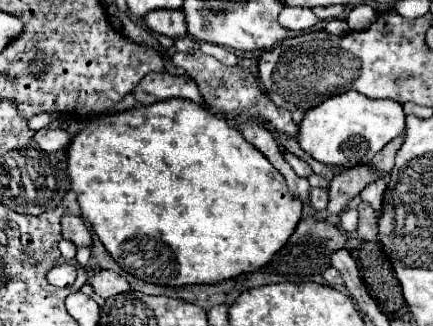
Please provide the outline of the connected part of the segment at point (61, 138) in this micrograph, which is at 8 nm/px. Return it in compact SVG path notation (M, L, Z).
M50 127L50 129L36 131L32 141L36 141L36 145L40 145L40 149L44 149L44 151L58 151L70 143L70 137L64 129Z

